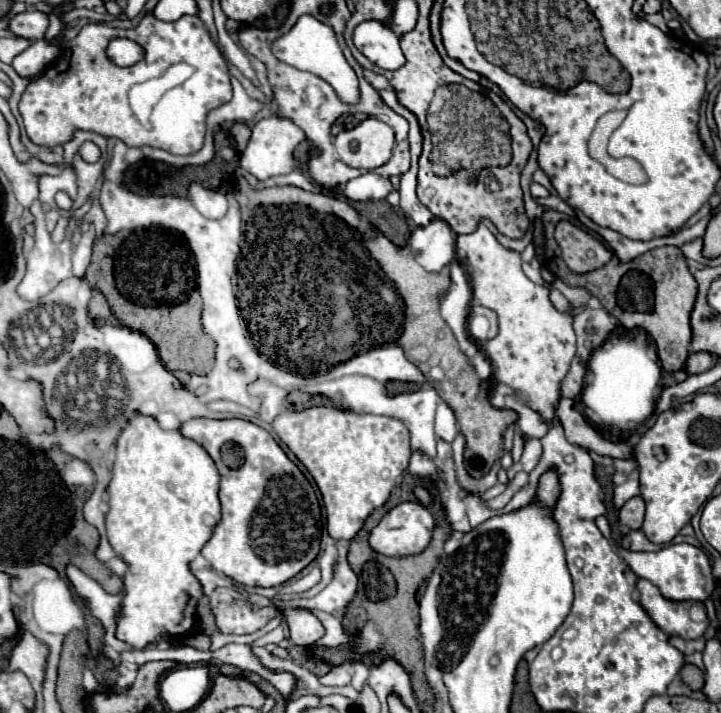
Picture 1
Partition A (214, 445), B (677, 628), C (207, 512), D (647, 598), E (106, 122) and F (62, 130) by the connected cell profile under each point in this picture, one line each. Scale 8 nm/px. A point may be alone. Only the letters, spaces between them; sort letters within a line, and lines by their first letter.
A
B D
C
E F

